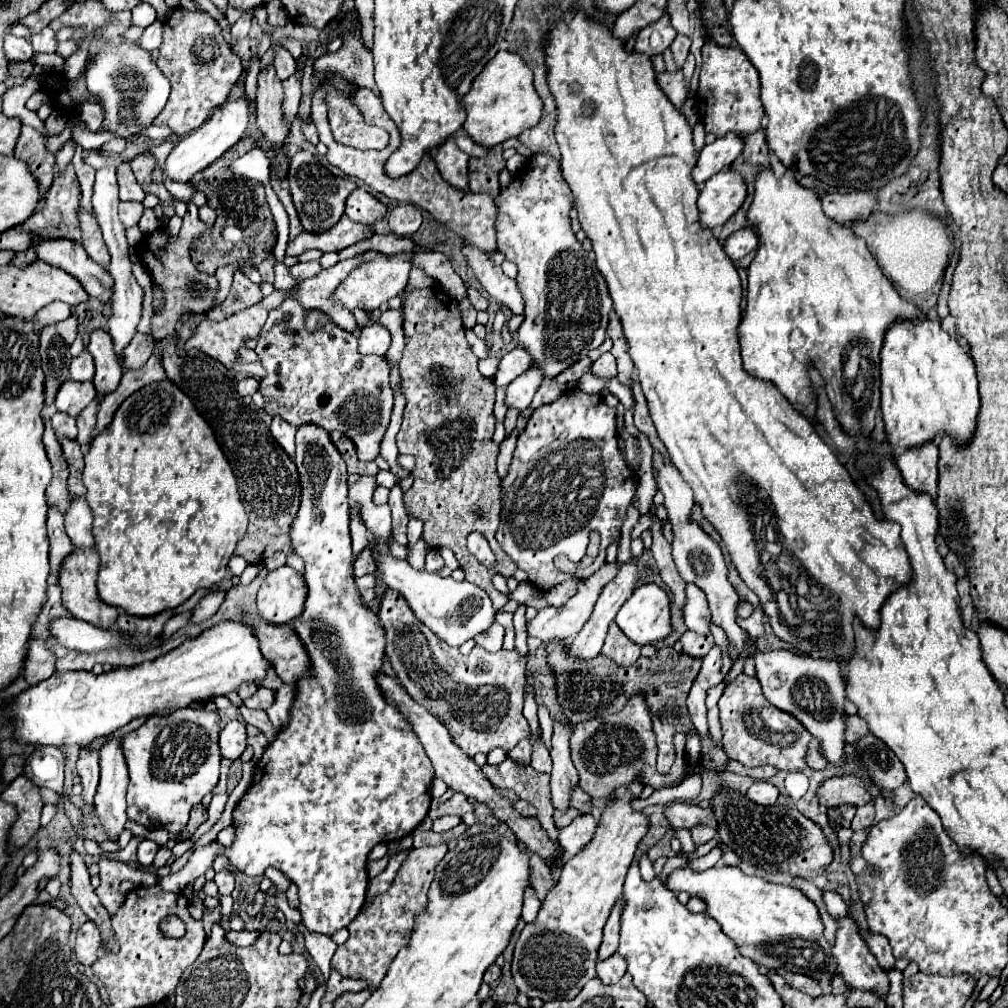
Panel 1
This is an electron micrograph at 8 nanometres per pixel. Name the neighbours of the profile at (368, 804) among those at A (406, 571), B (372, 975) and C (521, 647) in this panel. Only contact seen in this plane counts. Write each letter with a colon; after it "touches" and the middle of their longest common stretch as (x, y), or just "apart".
A: touches (348, 517)
B: touches (356, 916)
C: apart

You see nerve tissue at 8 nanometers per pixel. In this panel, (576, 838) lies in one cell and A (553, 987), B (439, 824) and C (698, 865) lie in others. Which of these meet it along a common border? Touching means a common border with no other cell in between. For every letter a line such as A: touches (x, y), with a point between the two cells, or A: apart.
A: touches (585, 845)
B: apart
C: apart

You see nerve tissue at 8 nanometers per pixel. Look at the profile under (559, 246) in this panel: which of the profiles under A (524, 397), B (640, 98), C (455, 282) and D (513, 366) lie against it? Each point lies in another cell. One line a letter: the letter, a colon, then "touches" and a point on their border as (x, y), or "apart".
A: touches (540, 371)
B: touches (603, 279)
C: apart
D: touches (528, 354)

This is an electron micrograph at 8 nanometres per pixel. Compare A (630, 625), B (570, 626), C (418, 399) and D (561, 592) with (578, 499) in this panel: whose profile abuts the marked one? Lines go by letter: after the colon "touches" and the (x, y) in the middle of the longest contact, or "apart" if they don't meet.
A: apart
B: touches (594, 572)
C: touches (497, 527)
D: touches (562, 582)

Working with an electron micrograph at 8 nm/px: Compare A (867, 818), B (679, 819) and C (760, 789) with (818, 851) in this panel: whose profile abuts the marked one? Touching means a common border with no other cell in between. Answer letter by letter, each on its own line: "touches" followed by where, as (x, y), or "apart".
A: apart
B: touches (713, 815)
C: touches (757, 803)

